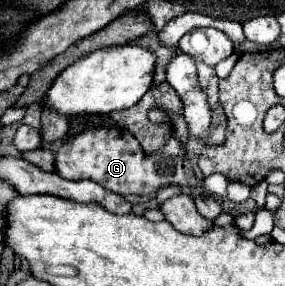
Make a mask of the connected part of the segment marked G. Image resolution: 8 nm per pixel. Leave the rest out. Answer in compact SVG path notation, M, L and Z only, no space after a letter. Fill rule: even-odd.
M121 129L83 131L59 147L55 157L55 171L63 179L71 179L71 181L79 181L79 179L97 181L105 189L119 195L149 195L167 185L181 185L181 187L187 185L187 187L201 187L205 193L213 197L227 197L227 185L229 185L229 179L219 173L209 175L205 179L197 179L175 133L165 143L163 149L145 155L139 141L127 131Z

